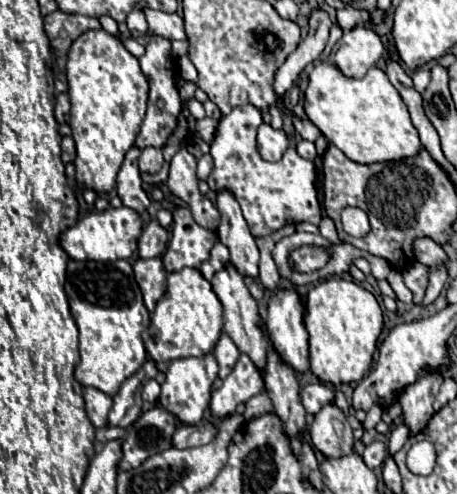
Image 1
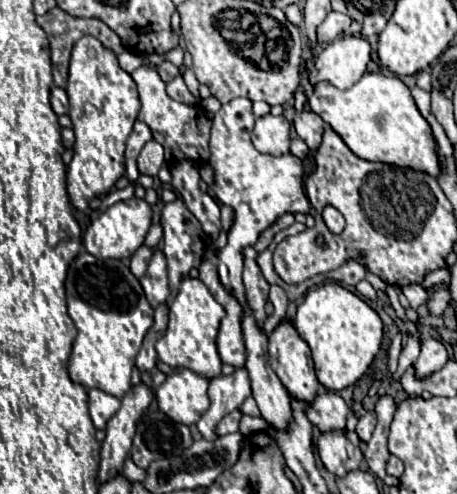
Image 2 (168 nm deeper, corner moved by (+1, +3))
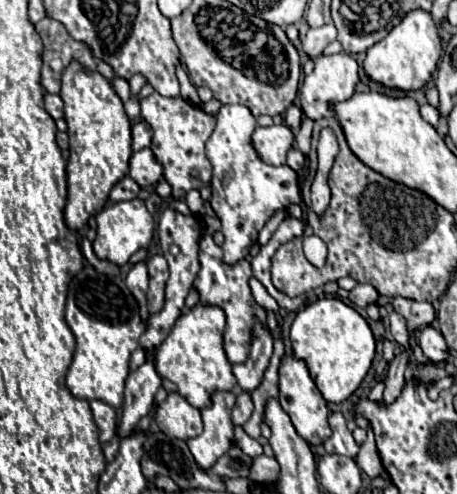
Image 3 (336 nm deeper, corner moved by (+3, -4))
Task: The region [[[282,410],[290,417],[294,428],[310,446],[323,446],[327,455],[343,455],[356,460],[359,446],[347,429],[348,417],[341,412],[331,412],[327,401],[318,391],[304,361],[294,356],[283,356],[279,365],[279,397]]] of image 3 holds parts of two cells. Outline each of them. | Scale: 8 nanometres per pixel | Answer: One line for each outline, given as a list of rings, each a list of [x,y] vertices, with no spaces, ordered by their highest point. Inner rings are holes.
[[[283,356],[279,365],[279,397],[282,410],[290,417],[294,428],[302,439],[310,446],[323,446],[327,438],[331,436],[329,416],[331,411],[314,380],[308,371],[304,361],[294,356]]]
[[[331,412],[329,416],[329,424],[331,427],[331,436],[329,436],[323,448],[327,455],[343,455],[356,460],[359,446],[352,437],[352,432],[347,429],[348,417],[343,416],[341,412]]]

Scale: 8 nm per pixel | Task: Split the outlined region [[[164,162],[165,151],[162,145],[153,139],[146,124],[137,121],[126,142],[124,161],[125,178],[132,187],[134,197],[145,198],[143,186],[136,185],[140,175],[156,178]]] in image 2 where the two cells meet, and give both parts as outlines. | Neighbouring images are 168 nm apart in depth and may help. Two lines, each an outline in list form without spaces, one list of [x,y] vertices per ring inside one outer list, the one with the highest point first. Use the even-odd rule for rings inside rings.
[[[140,121],[134,124],[132,132],[127,139],[125,148],[125,178],[127,178],[129,184],[134,192],[134,197],[145,198],[145,189],[143,186],[138,186],[138,178],[140,178],[140,171],[138,171],[137,158],[142,151],[143,146],[152,140],[152,134],[148,126]]]
[[[149,140],[142,148],[137,158],[138,171],[140,174],[156,178],[158,171],[165,162],[165,151],[156,140]]]

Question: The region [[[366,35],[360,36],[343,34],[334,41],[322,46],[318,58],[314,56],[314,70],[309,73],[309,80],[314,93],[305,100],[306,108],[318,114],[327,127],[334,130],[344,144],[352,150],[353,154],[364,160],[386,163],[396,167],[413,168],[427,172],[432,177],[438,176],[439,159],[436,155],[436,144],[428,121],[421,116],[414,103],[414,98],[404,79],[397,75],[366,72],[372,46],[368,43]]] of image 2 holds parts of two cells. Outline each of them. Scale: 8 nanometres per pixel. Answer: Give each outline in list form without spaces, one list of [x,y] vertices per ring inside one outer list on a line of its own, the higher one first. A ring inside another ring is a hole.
[[[343,34],[339,38],[335,38],[334,41],[322,46],[318,58],[316,54],[314,56],[314,70],[309,73],[309,80],[311,86],[315,86],[320,82],[330,83],[340,90],[346,90],[354,86],[356,82],[359,82],[362,75],[367,71],[366,66],[370,62],[370,54],[372,54],[372,46],[368,43],[366,35],[360,36]]]
[[[365,72],[359,82],[346,90],[320,82],[313,86],[314,93],[305,99],[306,108],[318,114],[358,158],[413,168],[436,177],[439,173],[439,159],[430,125],[421,116],[403,80],[393,74],[385,76]]]

